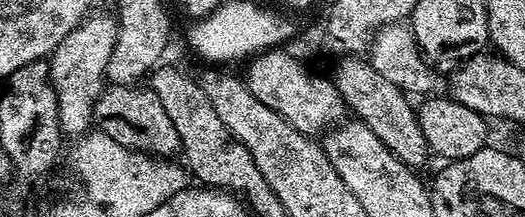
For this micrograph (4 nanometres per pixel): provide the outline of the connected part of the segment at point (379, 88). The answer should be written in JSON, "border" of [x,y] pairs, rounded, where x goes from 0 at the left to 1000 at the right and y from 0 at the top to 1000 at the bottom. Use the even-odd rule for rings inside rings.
{"border":[[[651,263],[636,309],[632,359],[648,447],[659,470],[661,498],[674,512],[672,544],[680,562],[701,576],[731,668],[766,751],[775,751],[787,779],[802,779],[811,751],[815,682],[808,650],[808,613],[800,613],[796,571],[796,516],[785,488],[775,424],[754,410],[747,373],[737,373],[733,355],[724,355],[716,318],[695,267],[690,263]]]}

